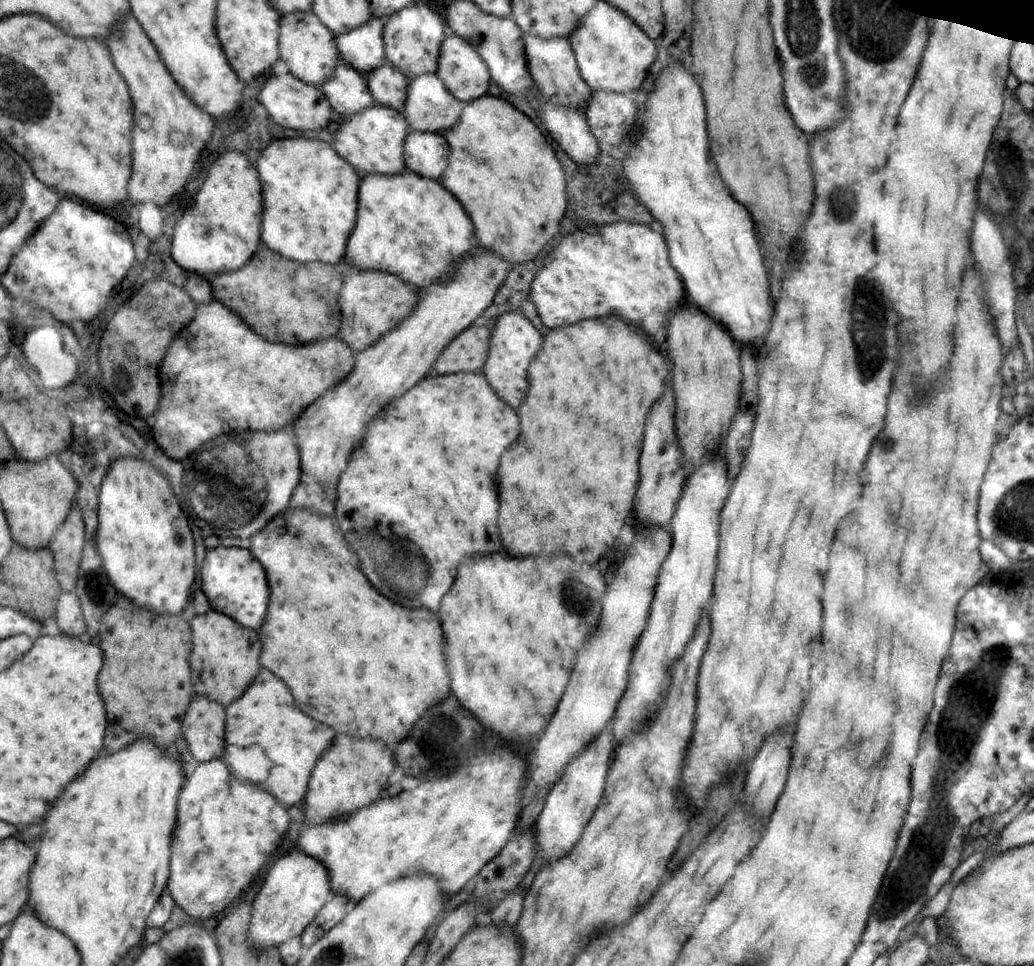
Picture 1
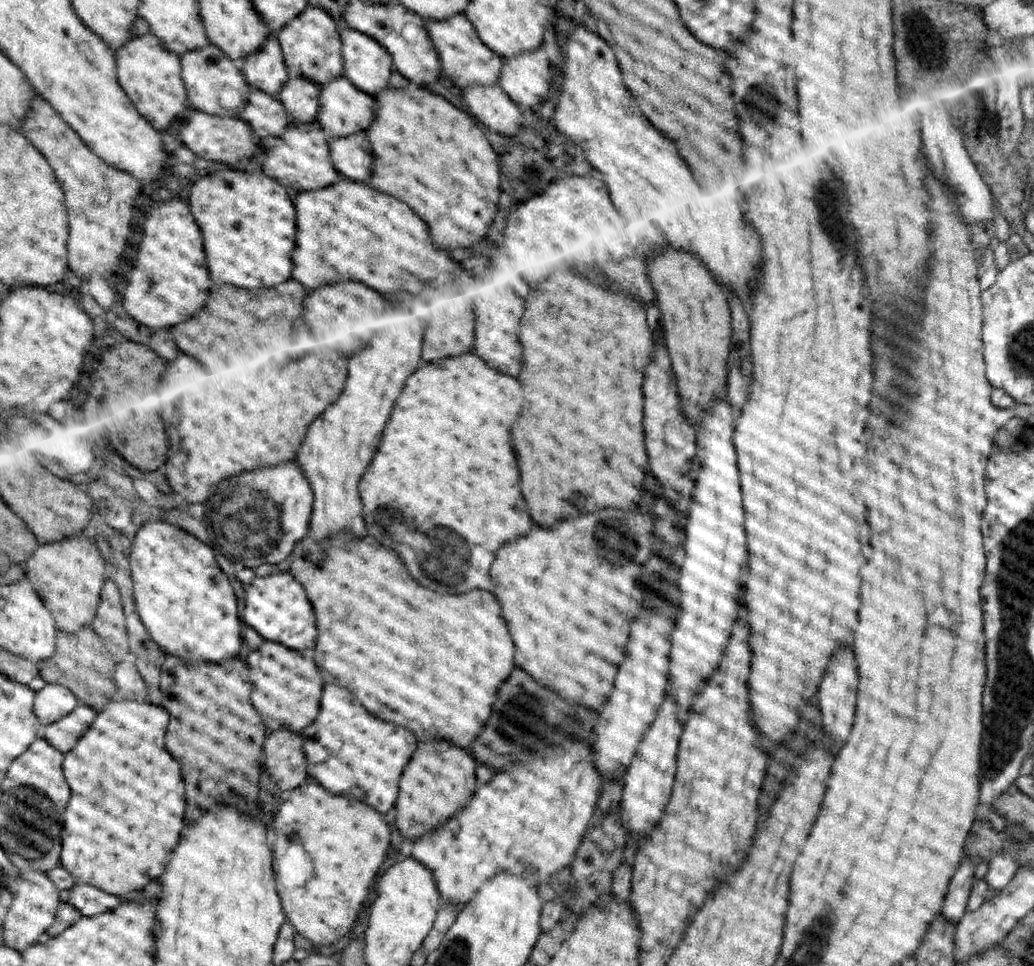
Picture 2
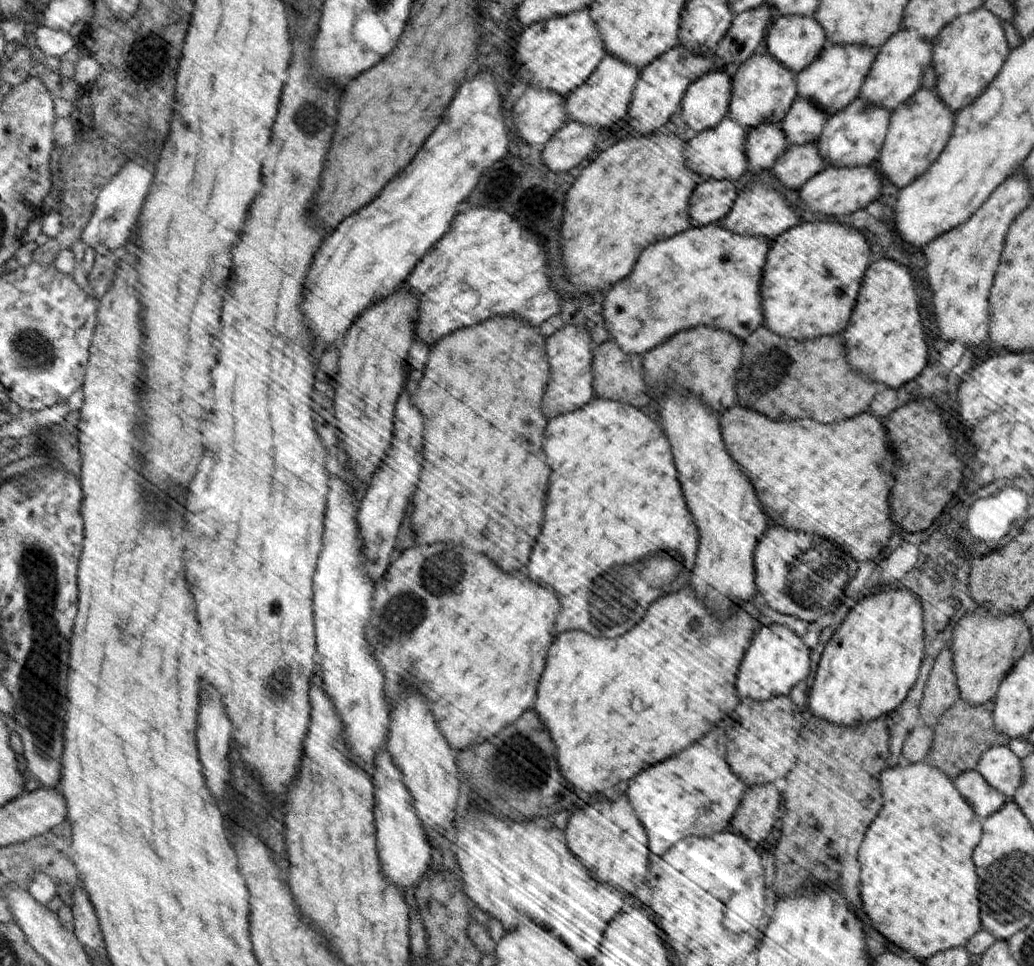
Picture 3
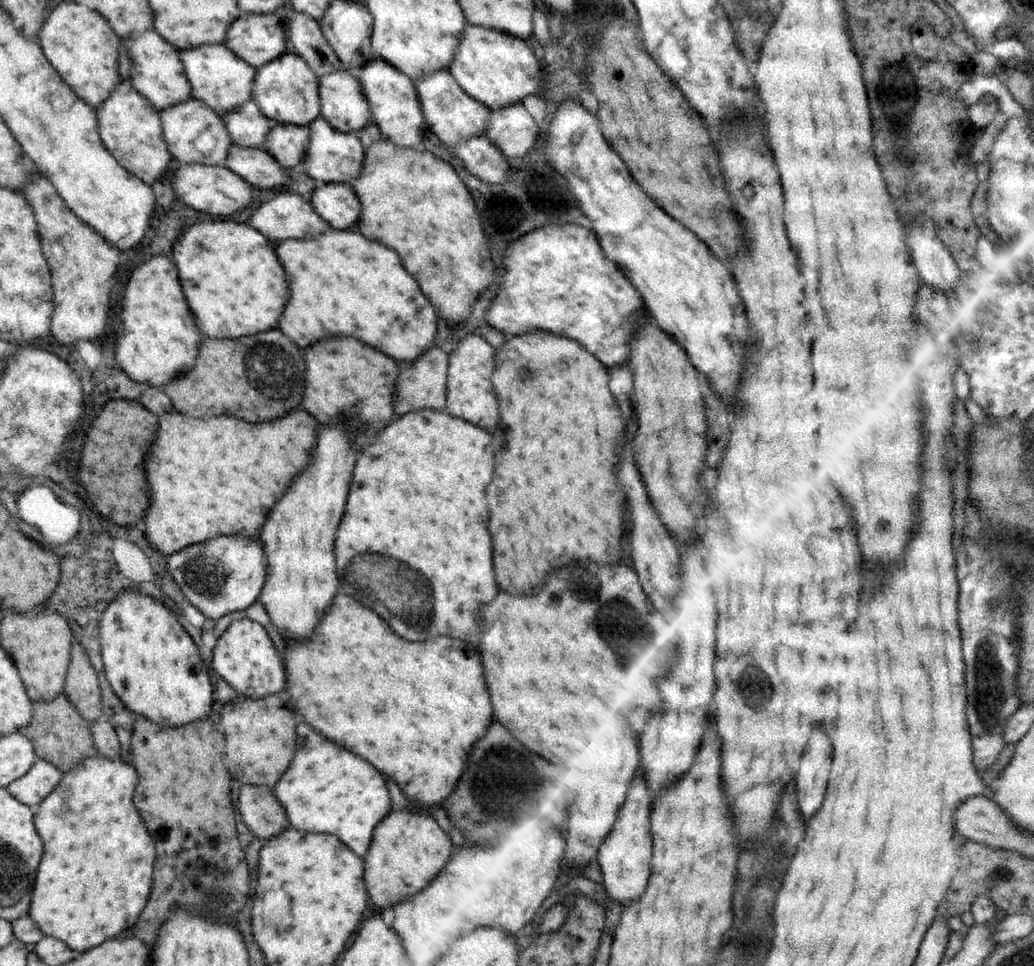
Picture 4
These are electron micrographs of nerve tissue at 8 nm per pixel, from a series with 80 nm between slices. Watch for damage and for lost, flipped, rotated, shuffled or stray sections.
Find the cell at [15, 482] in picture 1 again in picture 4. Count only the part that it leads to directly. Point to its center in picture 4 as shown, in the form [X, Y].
[40, 644]

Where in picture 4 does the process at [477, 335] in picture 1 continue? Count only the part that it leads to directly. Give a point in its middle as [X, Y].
[423, 385]

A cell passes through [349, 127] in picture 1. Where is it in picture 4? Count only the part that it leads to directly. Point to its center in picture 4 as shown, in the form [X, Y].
[287, 217]

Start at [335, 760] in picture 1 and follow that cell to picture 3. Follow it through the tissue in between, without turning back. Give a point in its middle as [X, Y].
[606, 838]

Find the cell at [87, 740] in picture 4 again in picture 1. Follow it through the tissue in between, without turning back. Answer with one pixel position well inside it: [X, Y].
[26, 583]

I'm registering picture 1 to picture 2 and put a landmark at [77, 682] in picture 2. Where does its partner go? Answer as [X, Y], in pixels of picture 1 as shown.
[23, 609]

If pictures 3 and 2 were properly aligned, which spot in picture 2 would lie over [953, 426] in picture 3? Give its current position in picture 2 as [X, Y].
[103, 372]

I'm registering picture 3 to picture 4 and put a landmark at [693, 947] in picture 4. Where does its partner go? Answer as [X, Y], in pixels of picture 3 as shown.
[327, 948]

